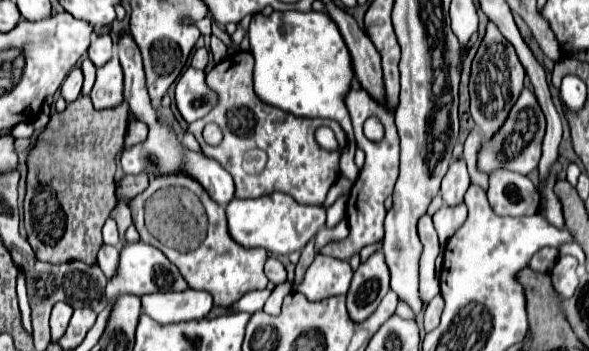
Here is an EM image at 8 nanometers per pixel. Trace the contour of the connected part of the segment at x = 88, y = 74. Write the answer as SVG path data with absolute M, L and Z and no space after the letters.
M89 57L81 59L81 71L83 71L83 89L81 89L81 95L89 95L93 83L95 83L95 65L91 63Z

